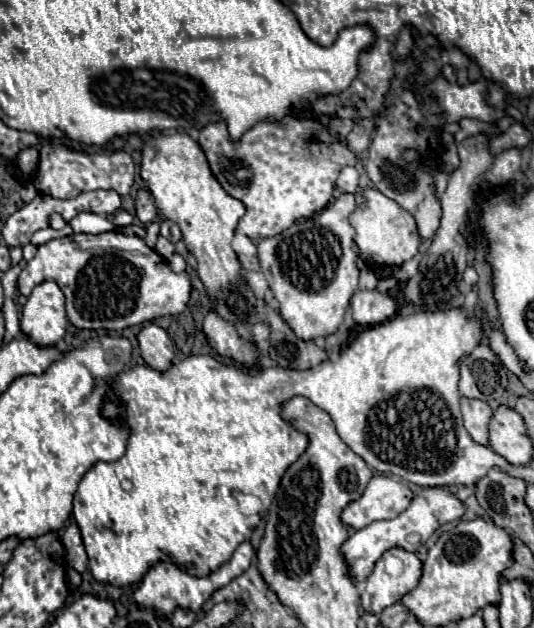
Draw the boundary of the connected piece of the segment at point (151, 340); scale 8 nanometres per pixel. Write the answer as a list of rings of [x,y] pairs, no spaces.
[[[149,324],[139,332],[137,340],[141,356],[147,366],[151,366],[157,372],[165,372],[171,368],[171,360],[175,356],[175,344],[163,328]]]

